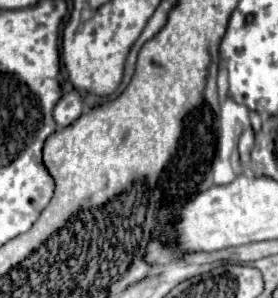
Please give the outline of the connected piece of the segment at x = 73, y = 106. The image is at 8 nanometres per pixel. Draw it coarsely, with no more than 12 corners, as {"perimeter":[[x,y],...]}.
{"perimeter":[[78,90],[64,94],[54,108],[58,128],[84,112]]}

